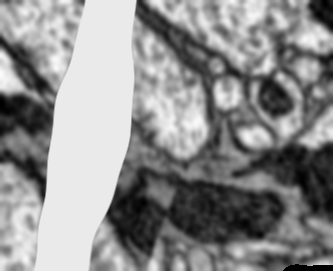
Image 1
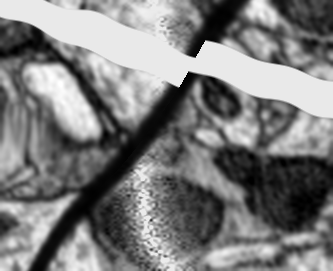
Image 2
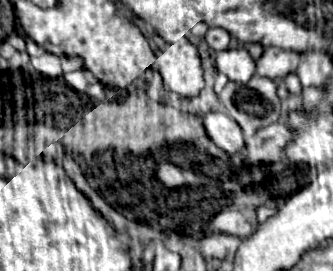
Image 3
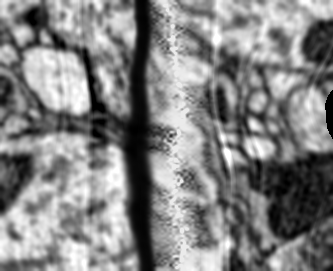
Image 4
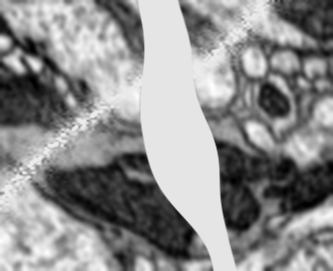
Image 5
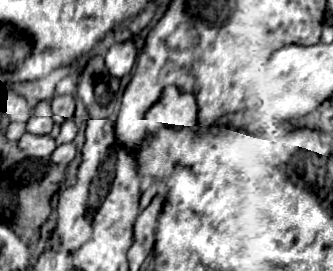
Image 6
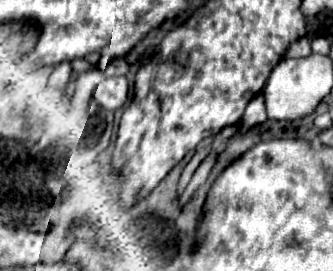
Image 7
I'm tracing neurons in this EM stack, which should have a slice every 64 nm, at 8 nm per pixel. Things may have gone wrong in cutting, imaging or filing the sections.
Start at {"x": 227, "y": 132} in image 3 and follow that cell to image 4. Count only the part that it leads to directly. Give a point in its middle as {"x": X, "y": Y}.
{"x": 234, "y": 158}

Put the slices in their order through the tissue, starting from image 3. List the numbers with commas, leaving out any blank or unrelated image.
3, 5, 1, 2, 7, 4, 6

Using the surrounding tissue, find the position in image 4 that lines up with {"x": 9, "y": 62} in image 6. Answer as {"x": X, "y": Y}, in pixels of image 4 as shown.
{"x": 331, "y": 56}

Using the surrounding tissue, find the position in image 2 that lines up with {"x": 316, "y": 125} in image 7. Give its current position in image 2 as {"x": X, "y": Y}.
{"x": 37, "y": 175}

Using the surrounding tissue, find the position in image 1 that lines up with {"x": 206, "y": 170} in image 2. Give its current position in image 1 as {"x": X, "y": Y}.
{"x": 261, "y": 178}

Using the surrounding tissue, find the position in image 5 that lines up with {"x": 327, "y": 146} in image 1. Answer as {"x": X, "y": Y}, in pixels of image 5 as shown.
{"x": 328, "y": 158}

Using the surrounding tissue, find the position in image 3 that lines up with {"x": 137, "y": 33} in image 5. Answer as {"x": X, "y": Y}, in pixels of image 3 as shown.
{"x": 160, "y": 44}

